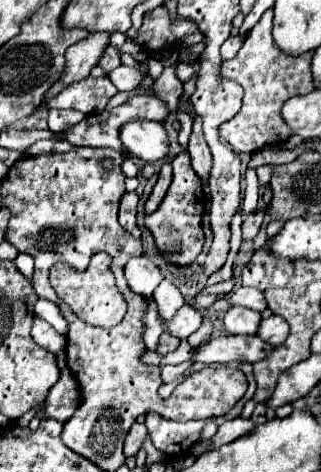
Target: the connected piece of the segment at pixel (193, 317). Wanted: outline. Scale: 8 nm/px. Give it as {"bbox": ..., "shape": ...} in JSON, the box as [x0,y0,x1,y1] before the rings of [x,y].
{"bbox":[167,304,201,340],"shape":[[[189,304],[181,306],[181,310],[167,322],[167,332],[179,340],[187,340],[201,326],[201,312],[191,308]]]}

